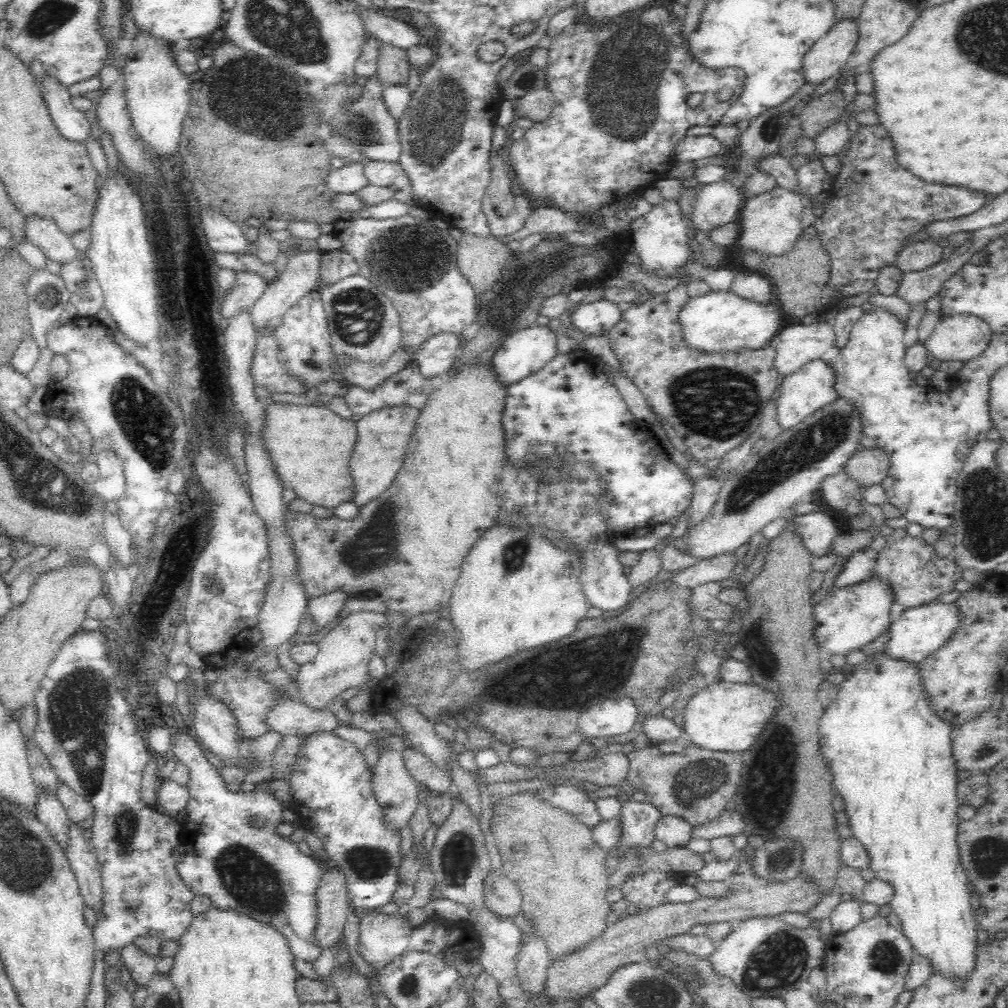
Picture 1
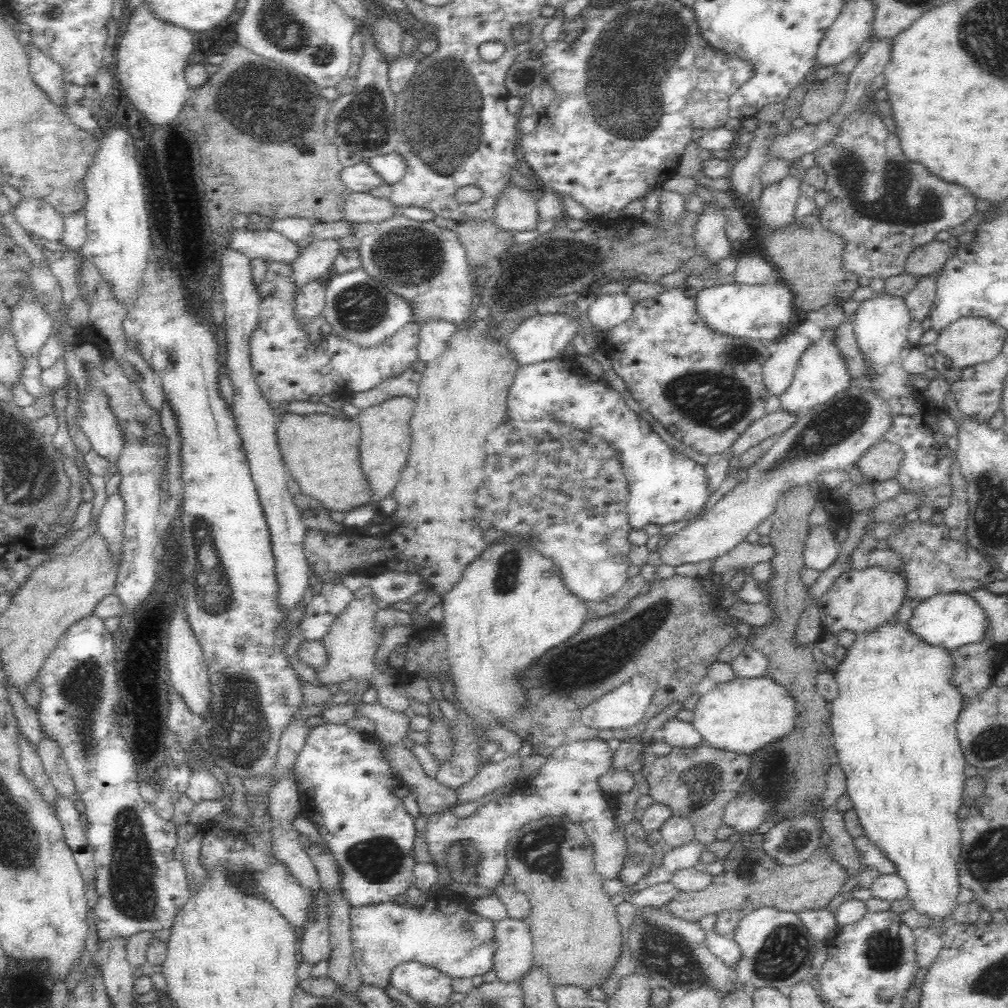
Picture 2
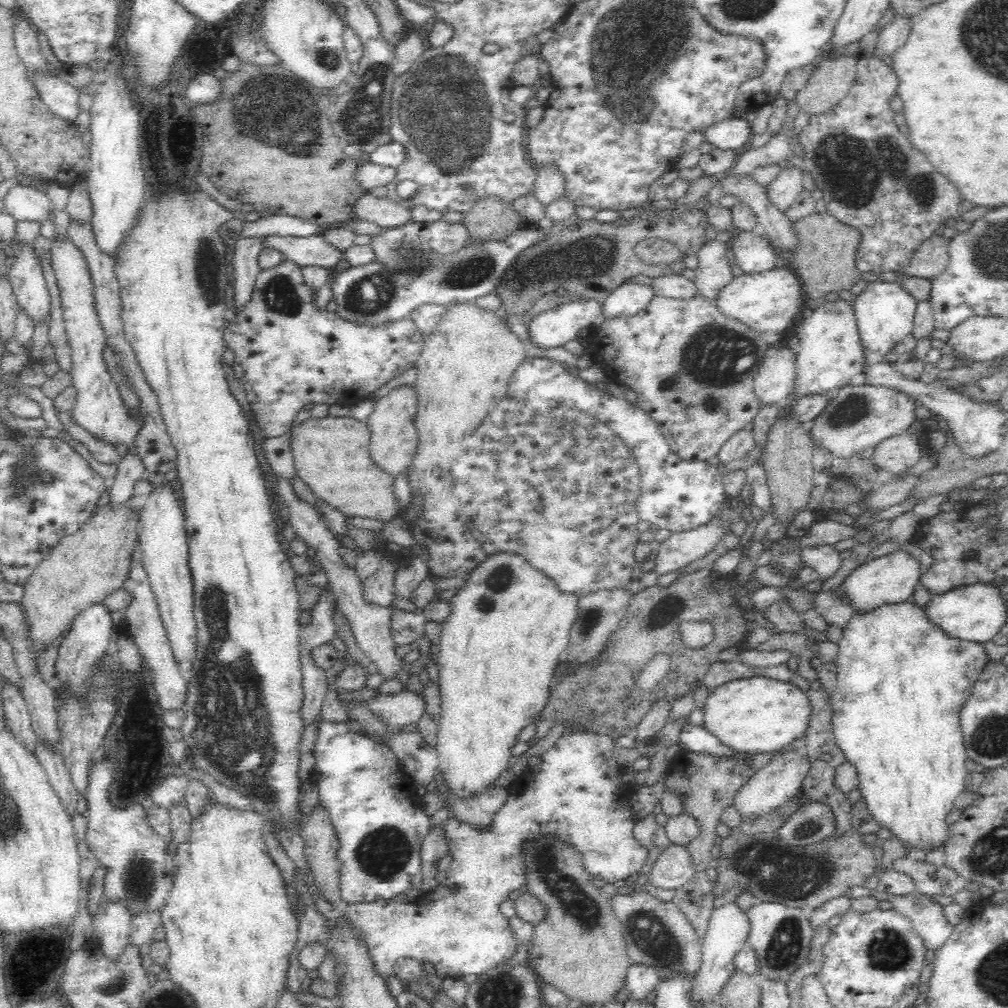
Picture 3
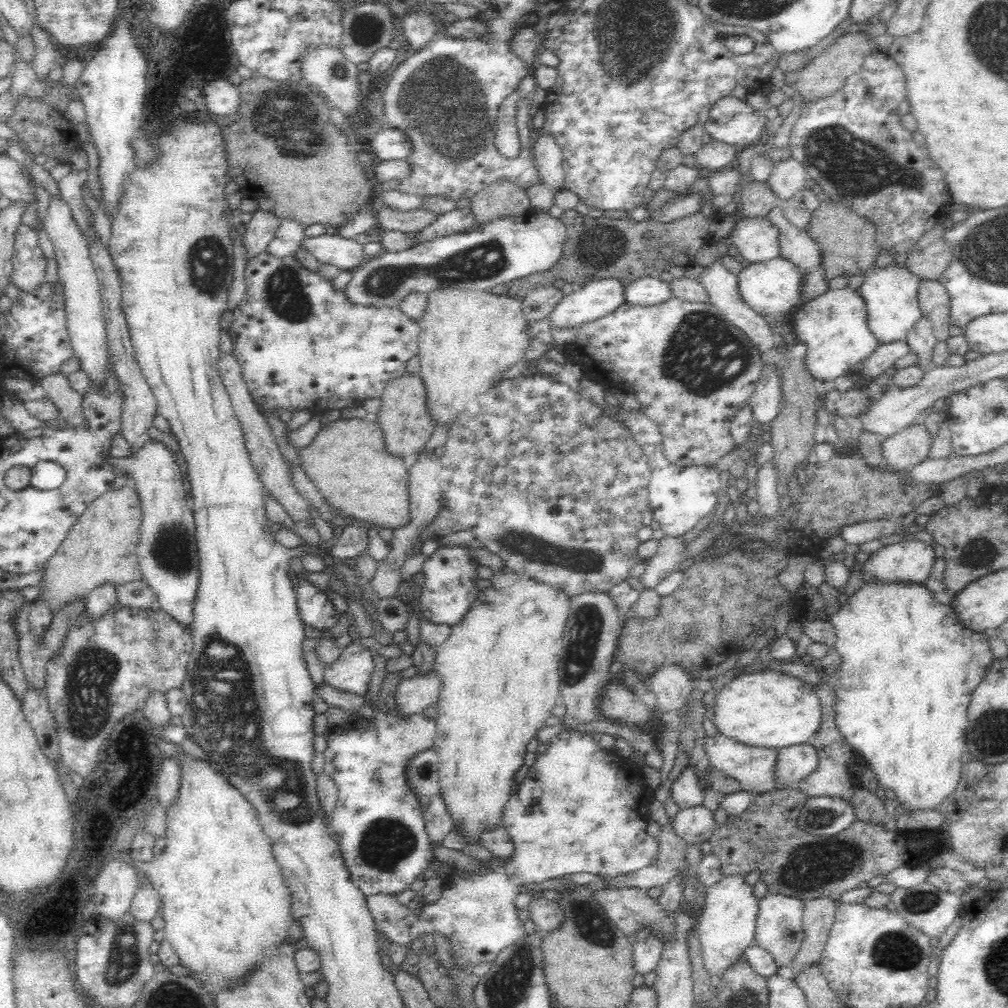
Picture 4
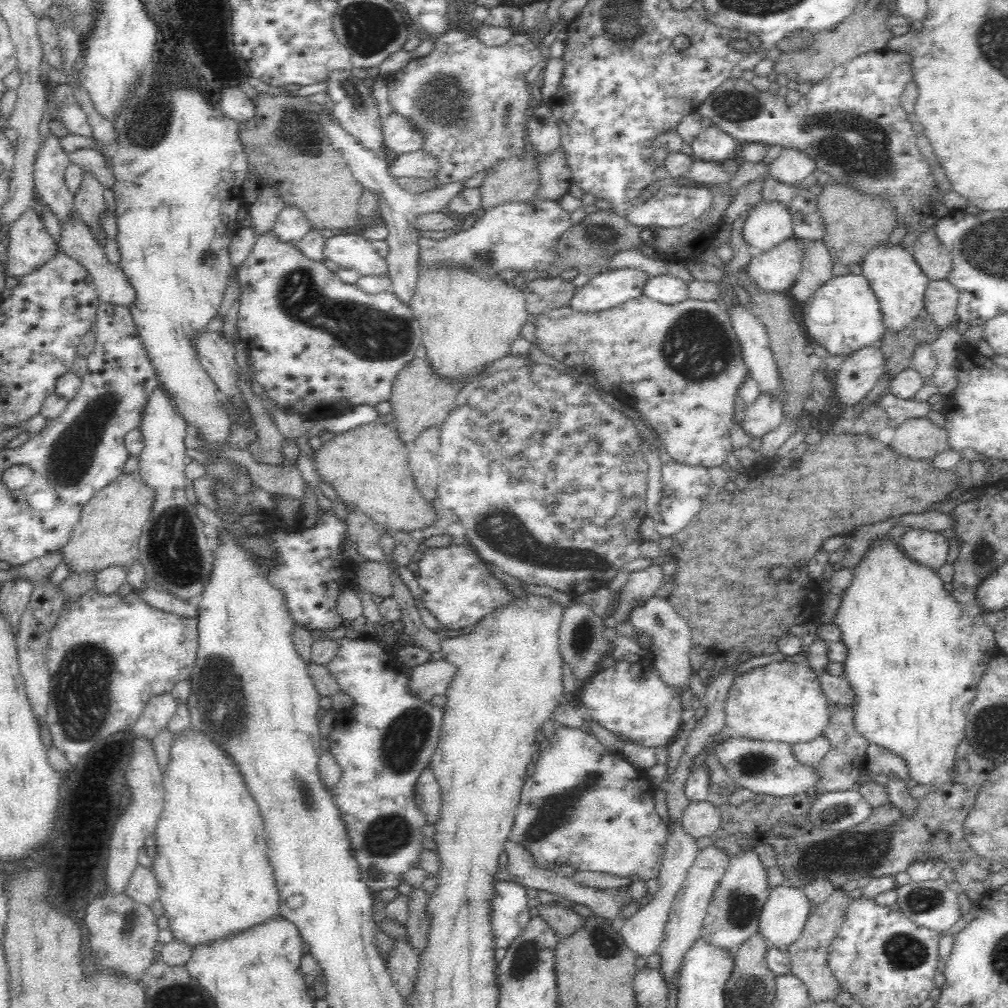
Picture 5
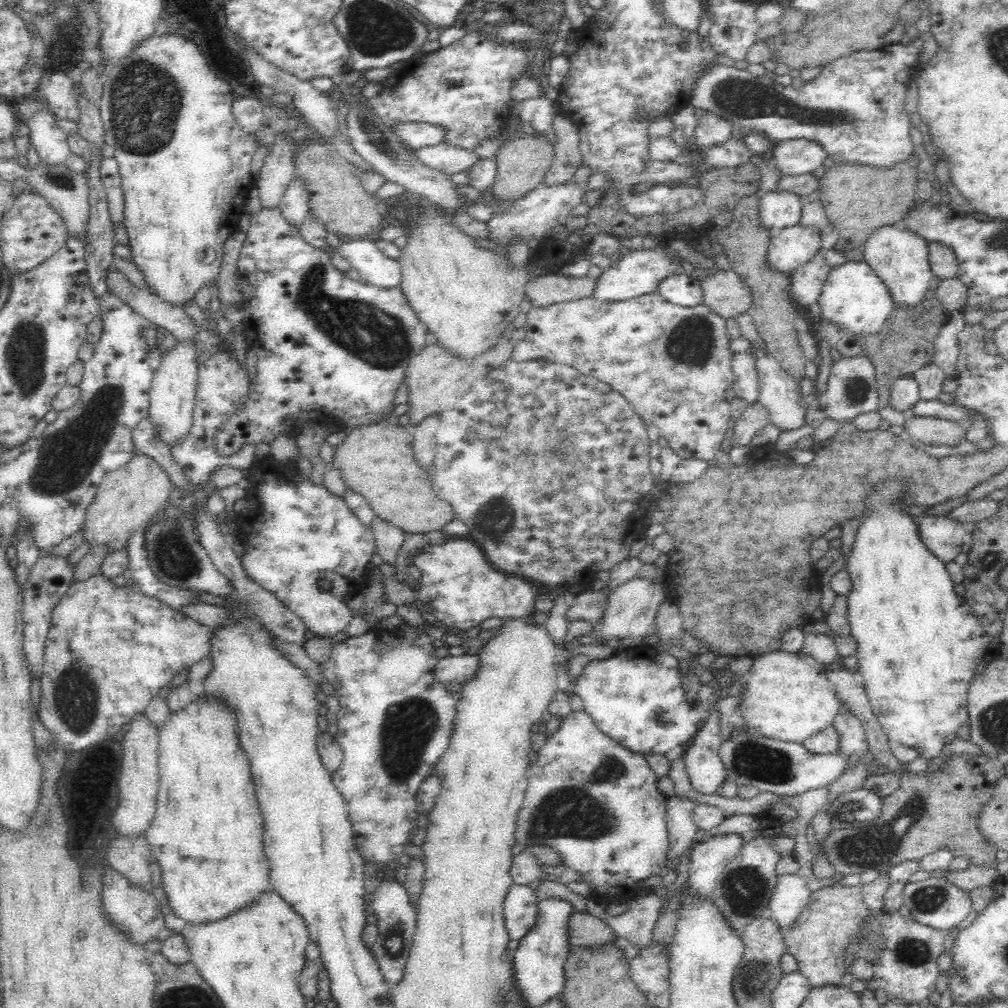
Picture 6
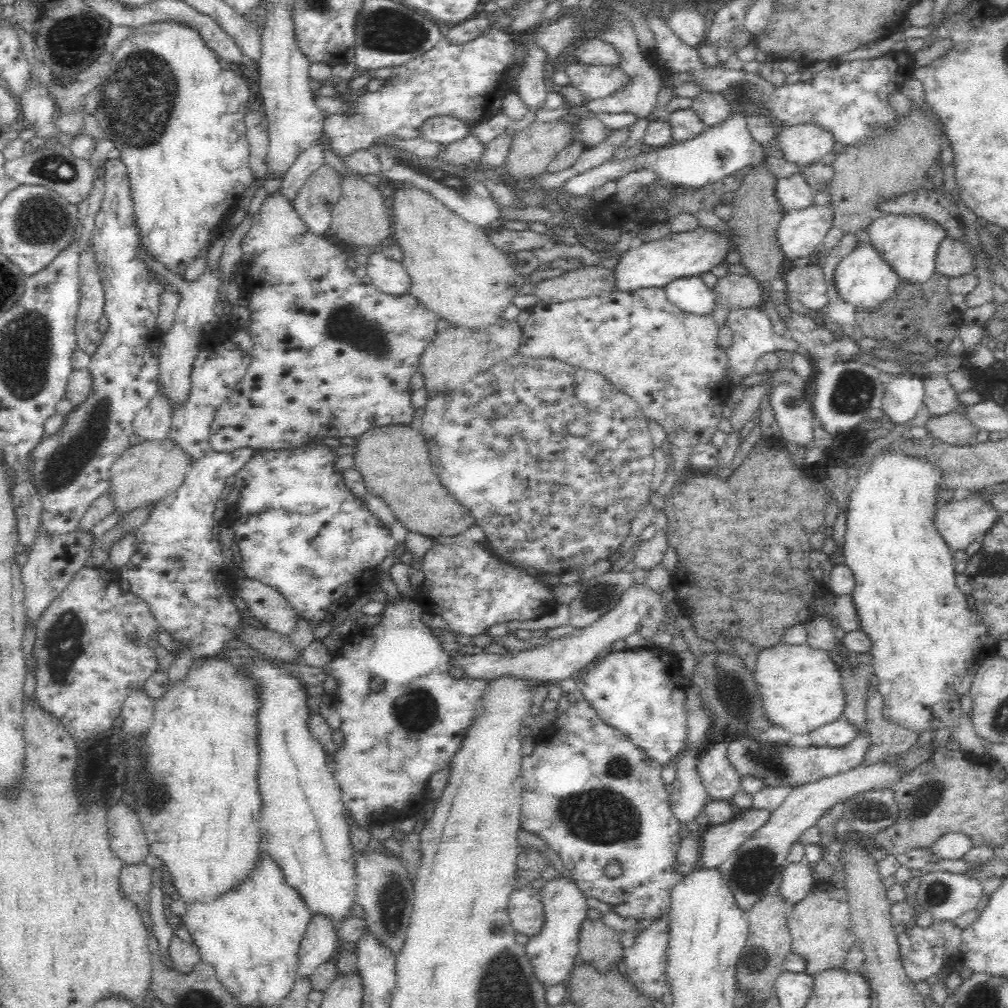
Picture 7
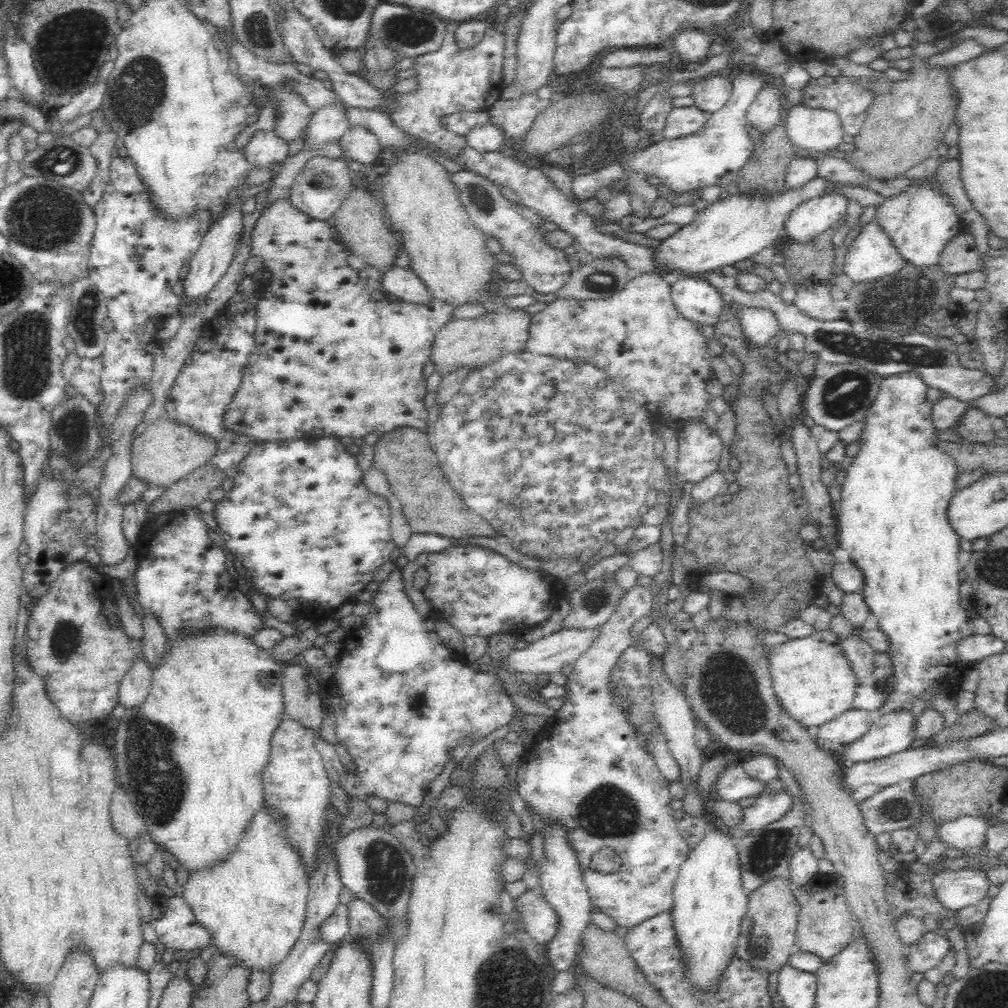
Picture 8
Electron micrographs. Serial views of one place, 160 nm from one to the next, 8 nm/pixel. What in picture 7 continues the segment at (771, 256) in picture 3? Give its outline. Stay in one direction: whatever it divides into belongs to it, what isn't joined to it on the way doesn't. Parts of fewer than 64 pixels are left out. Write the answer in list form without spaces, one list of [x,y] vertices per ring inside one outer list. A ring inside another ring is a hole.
[[[803,168],[790,176],[781,176],[776,184],[776,197],[780,199],[785,211],[810,206],[815,193]]]

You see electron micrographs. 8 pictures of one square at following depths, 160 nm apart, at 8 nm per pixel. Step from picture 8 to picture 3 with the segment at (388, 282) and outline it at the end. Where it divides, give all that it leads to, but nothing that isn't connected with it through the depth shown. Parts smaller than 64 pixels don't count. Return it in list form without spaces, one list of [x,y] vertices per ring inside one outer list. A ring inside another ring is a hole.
[[[322,233],[300,238],[268,236],[266,237],[265,248],[268,246],[278,248],[285,255],[284,258],[289,258],[300,266],[332,268],[345,257],[345,250],[333,246]]]

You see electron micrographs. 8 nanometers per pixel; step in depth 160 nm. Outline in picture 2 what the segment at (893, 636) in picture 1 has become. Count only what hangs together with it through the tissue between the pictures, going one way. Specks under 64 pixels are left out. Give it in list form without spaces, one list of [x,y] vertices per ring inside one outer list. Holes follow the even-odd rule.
[[[964,592],[938,594],[919,601],[913,609],[909,623],[910,627],[926,641],[951,650],[965,644],[982,642],[988,634],[988,628],[991,628],[990,617],[986,609],[976,601],[974,596]]]

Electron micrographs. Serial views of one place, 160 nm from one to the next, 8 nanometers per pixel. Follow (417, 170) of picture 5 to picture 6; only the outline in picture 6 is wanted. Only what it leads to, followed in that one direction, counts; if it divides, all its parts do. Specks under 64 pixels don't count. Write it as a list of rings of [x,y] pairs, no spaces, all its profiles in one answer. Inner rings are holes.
[[[448,141],[416,149],[416,155],[424,164],[450,174],[466,172],[479,159],[474,151]]]

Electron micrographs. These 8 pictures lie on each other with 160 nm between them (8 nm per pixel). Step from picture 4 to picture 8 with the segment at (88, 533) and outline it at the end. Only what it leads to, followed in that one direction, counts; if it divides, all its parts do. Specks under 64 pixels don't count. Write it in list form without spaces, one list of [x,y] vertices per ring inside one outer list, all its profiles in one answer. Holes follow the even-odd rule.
[[[166,414],[148,424],[133,441],[133,475],[141,480],[148,480],[153,487],[170,487],[212,460],[217,451],[218,440],[214,437]]]

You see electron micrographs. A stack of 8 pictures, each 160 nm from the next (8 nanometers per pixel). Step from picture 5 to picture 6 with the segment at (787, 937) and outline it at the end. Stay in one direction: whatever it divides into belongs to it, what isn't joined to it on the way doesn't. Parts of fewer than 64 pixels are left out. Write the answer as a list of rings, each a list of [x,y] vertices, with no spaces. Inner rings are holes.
[[[799,871],[795,874],[778,875],[772,900],[769,902],[769,916],[786,930],[798,920],[797,916],[806,906],[811,890],[806,886],[804,875]]]

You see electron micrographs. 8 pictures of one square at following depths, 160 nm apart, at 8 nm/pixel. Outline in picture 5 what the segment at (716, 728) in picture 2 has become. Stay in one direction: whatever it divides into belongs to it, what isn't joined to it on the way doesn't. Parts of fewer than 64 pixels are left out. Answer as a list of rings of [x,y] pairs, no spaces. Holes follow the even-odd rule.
[[[768,662],[746,673],[736,676],[725,700],[725,727],[726,731],[735,736],[745,736],[752,739],[773,740],[796,744],[798,741],[814,740],[822,735],[828,725],[830,712],[829,700],[822,690],[818,672],[807,662]]]

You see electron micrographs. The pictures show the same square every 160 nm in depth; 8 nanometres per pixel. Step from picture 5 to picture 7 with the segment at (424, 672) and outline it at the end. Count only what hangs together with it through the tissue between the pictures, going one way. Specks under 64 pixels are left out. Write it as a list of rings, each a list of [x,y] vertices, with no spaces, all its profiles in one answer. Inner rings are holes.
[[[633,584],[629,590],[624,592],[622,600],[616,608],[608,610],[604,616],[598,618],[590,626],[575,628],[570,634],[548,638],[547,644],[514,651],[514,654],[490,654],[486,651],[474,655],[458,654],[451,656],[450,666],[460,666],[464,670],[464,676],[491,681],[494,678],[502,678],[502,676],[513,676],[540,683],[559,682],[585,668],[603,648],[609,647],[612,642],[634,633],[640,633],[643,637],[654,638],[657,636],[664,630],[665,605],[666,601],[663,600],[661,594],[652,593],[652,591],[644,588],[644,584]]]

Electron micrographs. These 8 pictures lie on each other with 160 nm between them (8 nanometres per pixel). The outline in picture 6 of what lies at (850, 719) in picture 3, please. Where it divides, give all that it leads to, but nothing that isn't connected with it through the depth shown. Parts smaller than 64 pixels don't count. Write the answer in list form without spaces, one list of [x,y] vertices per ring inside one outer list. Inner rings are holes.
[[[889,476],[886,477],[886,480],[879,480],[876,484],[871,484],[867,494],[861,500],[864,512],[858,517],[860,526],[856,529],[851,549],[846,558],[846,569],[853,581],[852,591],[847,595],[848,620],[850,621],[851,635],[858,641],[858,650],[856,650],[856,657],[858,657],[857,672],[864,677],[864,688],[874,716],[878,719],[878,723],[887,739],[891,740],[893,744],[914,747],[920,752],[920,758],[932,760],[942,750],[942,747],[956,736],[960,726],[968,722],[967,694],[971,682],[982,670],[985,663],[1001,653],[1002,647],[999,637],[993,637],[986,633],[966,599],[956,594],[954,582],[950,578],[951,574],[948,573],[948,568],[946,568],[947,562],[930,551],[926,541],[922,540],[917,518],[914,518],[914,514],[908,512],[909,502],[906,500],[908,500],[910,488],[909,481],[903,476]]]

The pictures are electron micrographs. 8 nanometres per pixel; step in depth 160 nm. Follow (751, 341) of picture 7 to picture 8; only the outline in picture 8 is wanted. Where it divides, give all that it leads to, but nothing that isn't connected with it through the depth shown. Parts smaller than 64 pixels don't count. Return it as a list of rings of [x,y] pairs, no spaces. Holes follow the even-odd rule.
[[[742,305],[738,316],[742,321],[742,329],[746,337],[754,345],[758,345],[758,348],[769,346],[776,340],[776,334],[780,328],[774,311],[768,308]]]

